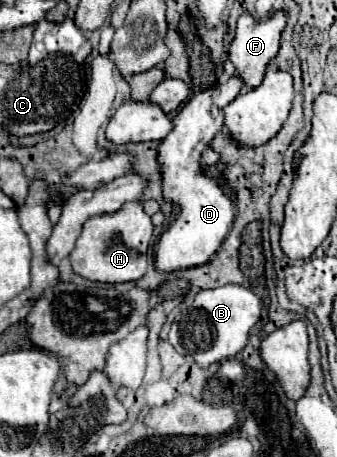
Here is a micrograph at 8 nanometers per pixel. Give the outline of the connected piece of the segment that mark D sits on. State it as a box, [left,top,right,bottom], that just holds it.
[155,73,243,271]

